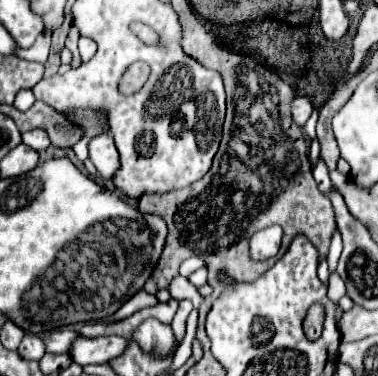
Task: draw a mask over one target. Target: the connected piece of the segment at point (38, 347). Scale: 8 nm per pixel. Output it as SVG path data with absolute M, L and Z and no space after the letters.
M28 334L22 344L20 344L20 350L18 350L24 358L30 358L30 360L40 360L44 354L46 354L46 346L44 342L34 336L34 334Z

